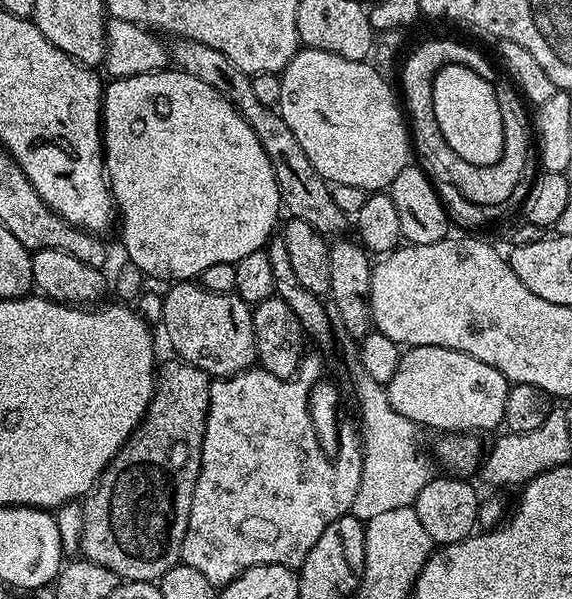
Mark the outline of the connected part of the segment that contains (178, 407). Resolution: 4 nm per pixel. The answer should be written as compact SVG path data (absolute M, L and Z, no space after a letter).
M179 359L171 360L163 366L161 364L157 370L154 396L146 415L82 503L81 554L96 565L104 565L104 569L112 569L119 580L132 583L161 580L164 572L180 562L184 533L188 529L188 513L192 513L192 493L196 493L196 481L200 477L202 438L212 381L199 367Z

